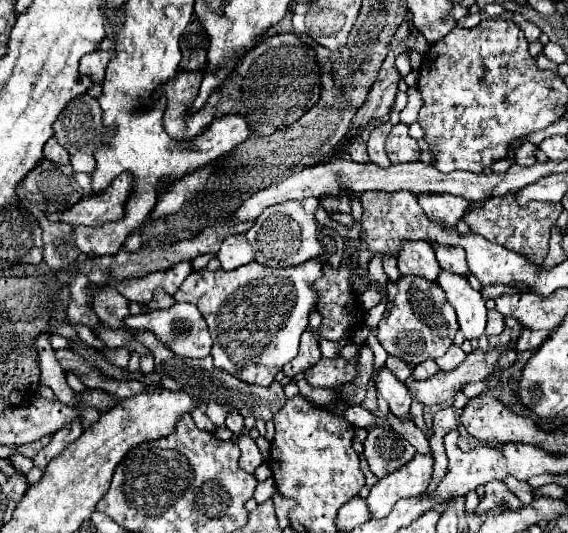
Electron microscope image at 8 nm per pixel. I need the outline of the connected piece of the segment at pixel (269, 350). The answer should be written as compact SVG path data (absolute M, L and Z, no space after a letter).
M318 237L322 255L294 267L266 267L256 261L234 271L196 271L186 277L174 295L175 301L188 301L198 307L212 335L214 365L234 377L270 385L274 375L298 353L300 335L308 327L310 311L318 309L318 291L314 283L324 275L326 241Z

